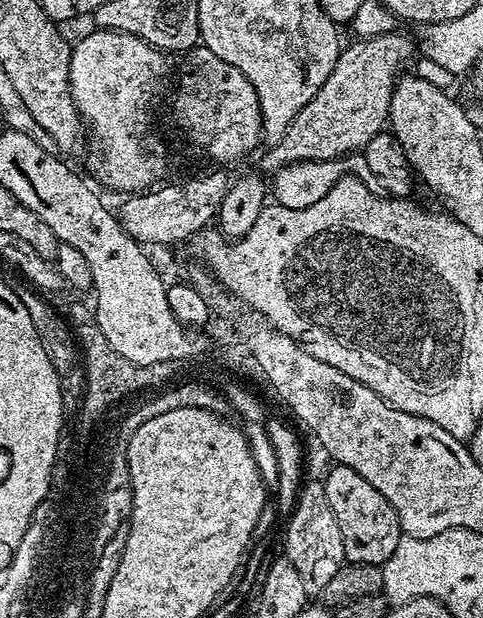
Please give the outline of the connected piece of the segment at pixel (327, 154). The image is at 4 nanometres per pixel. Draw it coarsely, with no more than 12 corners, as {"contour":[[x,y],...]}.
{"contour":[[353,40],[264,157],[269,171],[368,149],[412,45]]}

